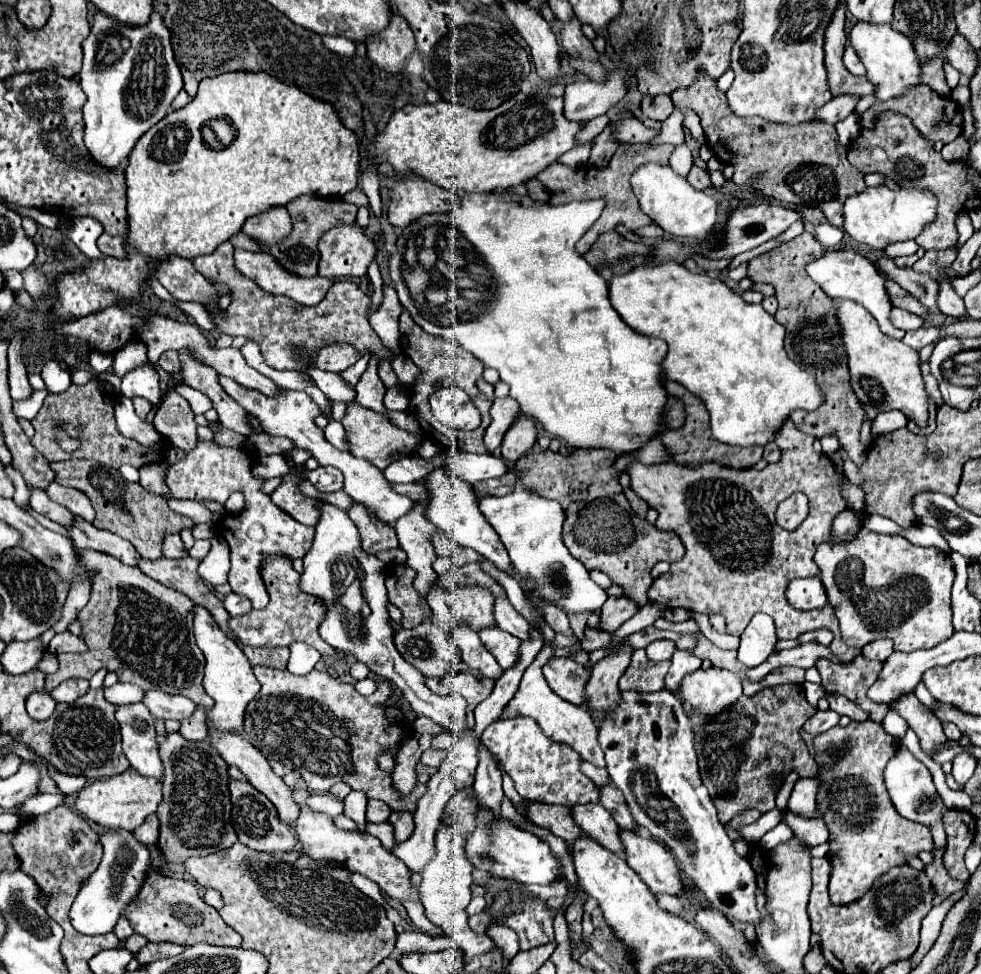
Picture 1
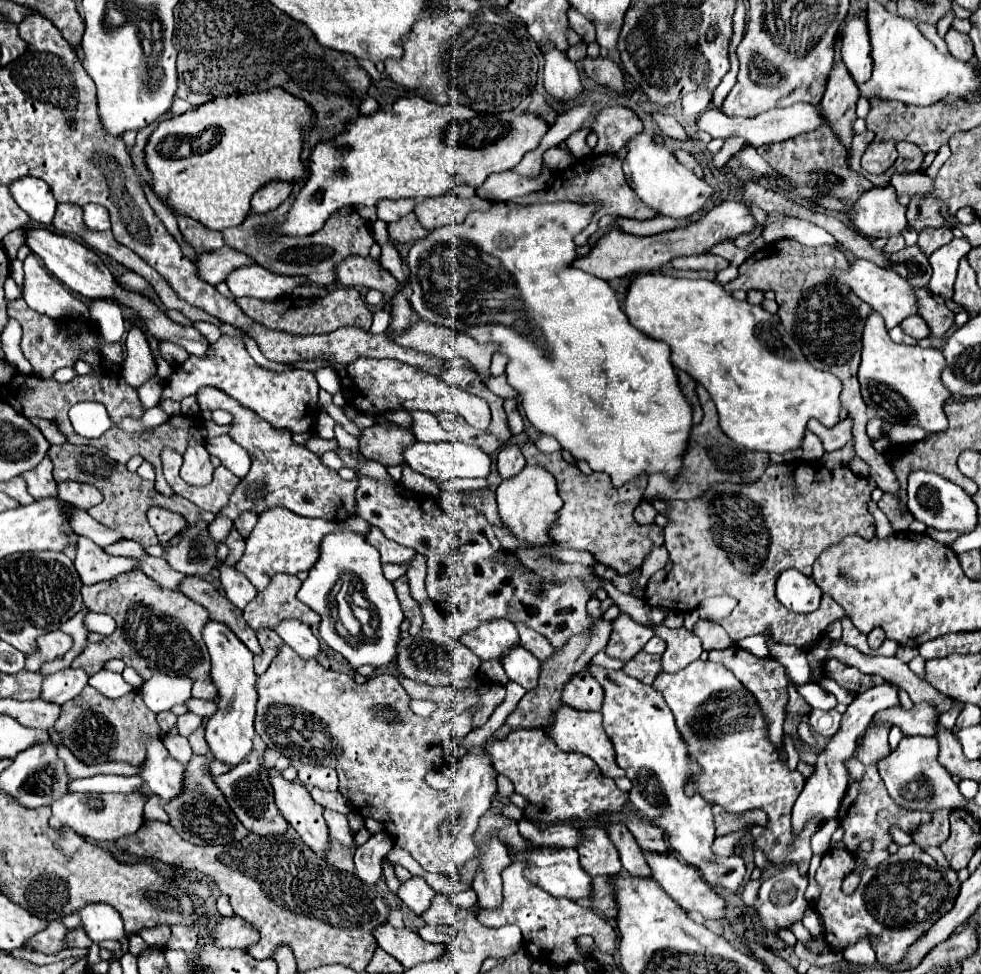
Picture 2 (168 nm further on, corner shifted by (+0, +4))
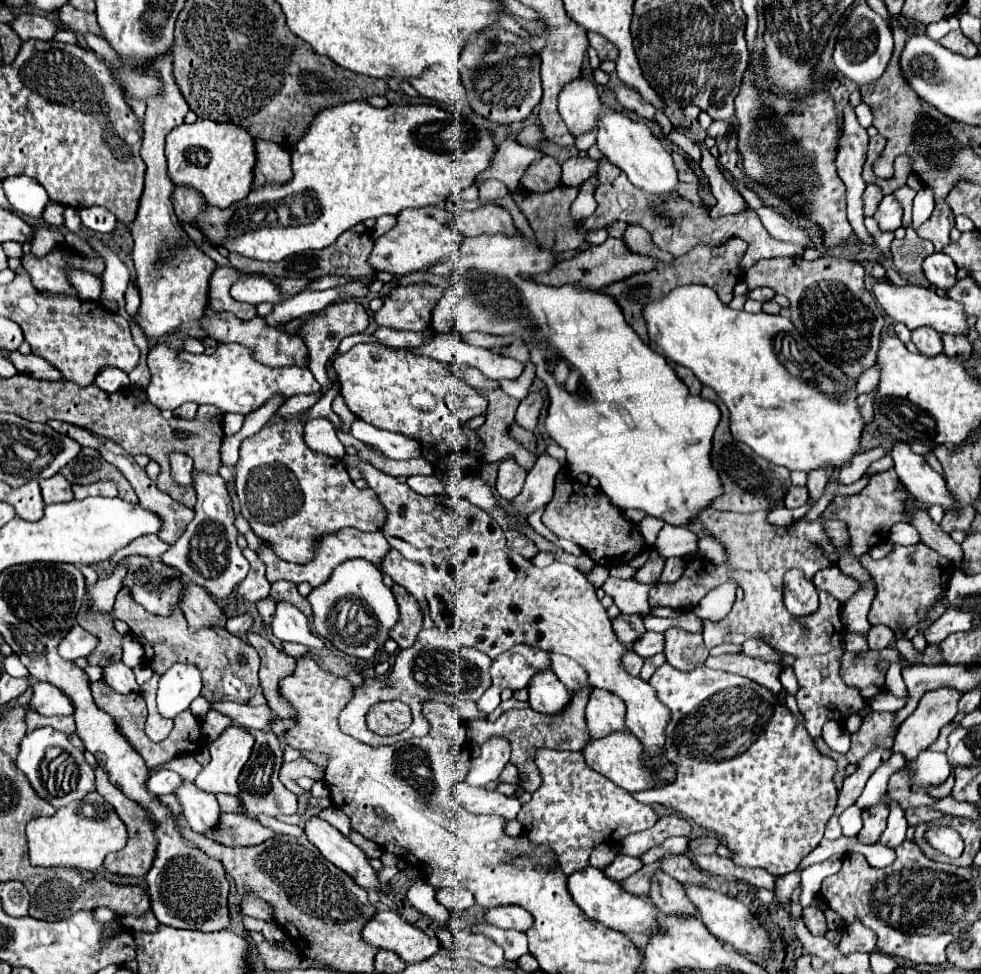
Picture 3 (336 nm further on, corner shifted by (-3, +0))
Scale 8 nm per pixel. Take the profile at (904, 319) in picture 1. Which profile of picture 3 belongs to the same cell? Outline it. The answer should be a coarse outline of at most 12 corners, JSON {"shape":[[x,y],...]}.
{"shape":[[930,327],[912,331],[912,343],[926,357],[944,351],[942,335]]}

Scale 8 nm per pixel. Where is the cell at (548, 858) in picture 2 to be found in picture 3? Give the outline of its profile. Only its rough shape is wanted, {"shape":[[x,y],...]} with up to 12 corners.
{"shape":[[594,867],[568,877],[576,905],[620,933],[660,931],[660,911]]}

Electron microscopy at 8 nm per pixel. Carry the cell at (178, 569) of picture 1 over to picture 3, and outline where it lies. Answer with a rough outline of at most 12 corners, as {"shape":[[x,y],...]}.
{"shape":[[246,633],[256,647],[260,683],[268,705],[282,721],[296,721],[296,709],[280,697],[278,683],[292,673],[296,659],[268,639]]}

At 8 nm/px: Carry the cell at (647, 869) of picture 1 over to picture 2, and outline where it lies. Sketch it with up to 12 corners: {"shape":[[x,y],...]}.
{"shape":[[643,851],[651,879],[685,911],[721,919],[725,901],[675,853]]}

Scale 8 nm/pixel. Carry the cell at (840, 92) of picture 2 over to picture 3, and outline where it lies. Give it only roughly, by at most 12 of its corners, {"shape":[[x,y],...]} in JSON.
{"shape":[[852,107],[844,109],[836,159],[846,185],[848,221],[860,243],[864,227],[862,165],[868,133]]}

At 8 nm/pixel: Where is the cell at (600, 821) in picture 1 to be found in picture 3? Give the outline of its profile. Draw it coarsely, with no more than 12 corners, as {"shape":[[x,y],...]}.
{"shape":[[656,873],[650,899],[666,915],[696,917],[684,885]]}

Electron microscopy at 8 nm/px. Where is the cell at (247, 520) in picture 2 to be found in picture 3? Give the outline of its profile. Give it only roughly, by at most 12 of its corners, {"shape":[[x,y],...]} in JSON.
{"shape":[[244,549],[250,573],[238,593],[256,603],[266,599],[270,583],[266,565],[252,549]]}

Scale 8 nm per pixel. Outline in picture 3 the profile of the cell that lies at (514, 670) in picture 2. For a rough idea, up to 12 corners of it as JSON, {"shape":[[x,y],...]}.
{"shape":[[540,671],[528,687],[530,707],[556,715],[572,693],[552,671]]}

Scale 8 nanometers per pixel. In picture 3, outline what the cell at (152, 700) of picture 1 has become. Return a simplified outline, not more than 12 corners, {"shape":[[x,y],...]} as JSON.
{"shape":[[222,701],[212,707],[250,729],[266,729],[276,719],[268,705]]}

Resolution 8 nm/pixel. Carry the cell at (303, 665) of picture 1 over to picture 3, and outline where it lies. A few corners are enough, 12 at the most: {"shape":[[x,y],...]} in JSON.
{"shape":[[286,601],[276,603],[272,633],[280,641],[322,649],[306,615]]}

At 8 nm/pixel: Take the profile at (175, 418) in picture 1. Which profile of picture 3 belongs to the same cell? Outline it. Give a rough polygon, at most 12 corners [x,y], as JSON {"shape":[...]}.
{"shape":[[192,473],[198,503],[162,555],[212,597],[248,575],[220,475]]}

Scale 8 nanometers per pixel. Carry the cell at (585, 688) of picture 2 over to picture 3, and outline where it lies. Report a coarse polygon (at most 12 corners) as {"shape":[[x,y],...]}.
{"shape":[[592,689],[586,723],[594,739],[624,725],[624,701]]}

